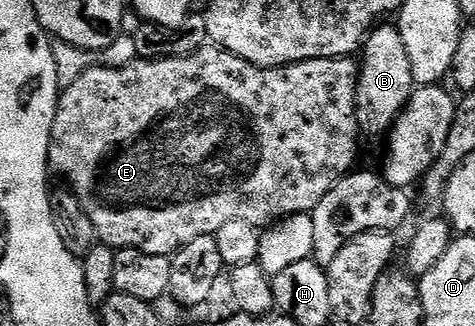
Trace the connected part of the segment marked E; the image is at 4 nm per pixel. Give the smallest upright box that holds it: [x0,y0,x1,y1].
[48,44,362,255]

